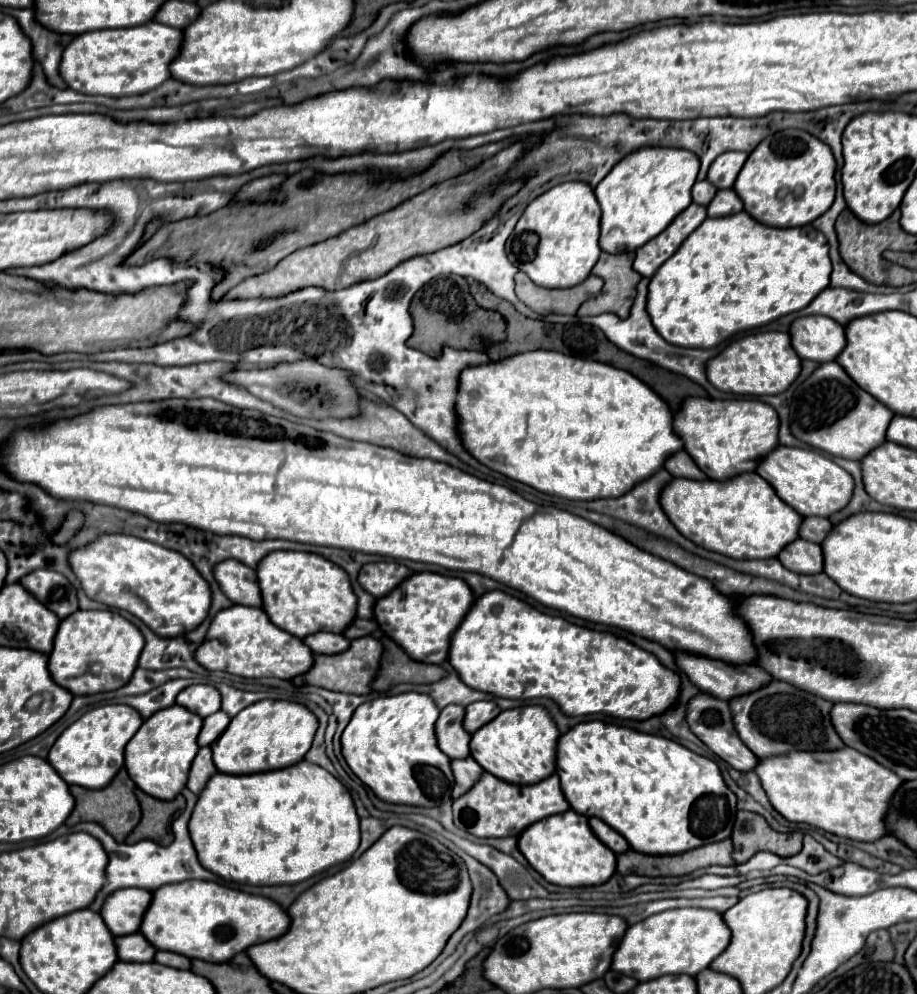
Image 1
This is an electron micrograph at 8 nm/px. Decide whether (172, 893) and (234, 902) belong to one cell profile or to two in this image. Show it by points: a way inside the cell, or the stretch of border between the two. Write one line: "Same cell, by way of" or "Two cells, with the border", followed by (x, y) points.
Same cell, by way of (198, 896)

